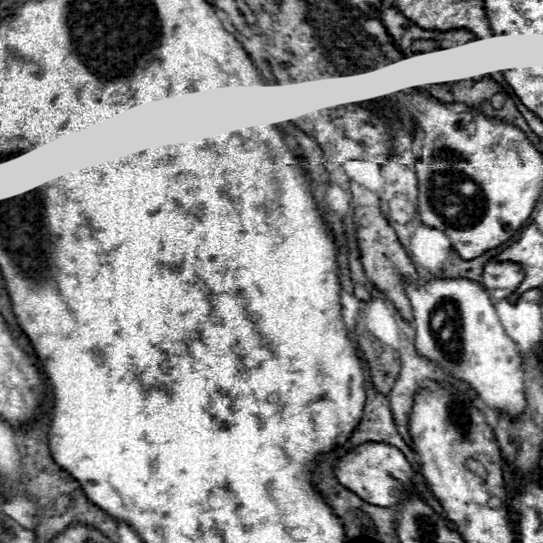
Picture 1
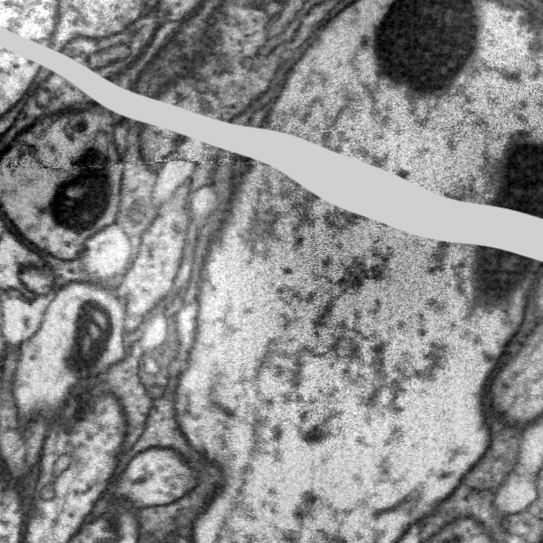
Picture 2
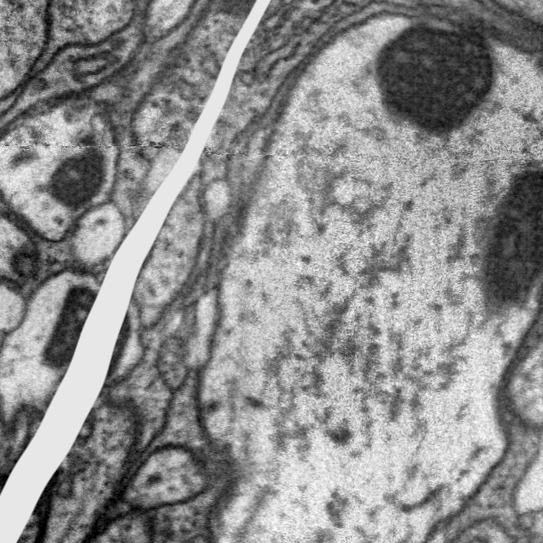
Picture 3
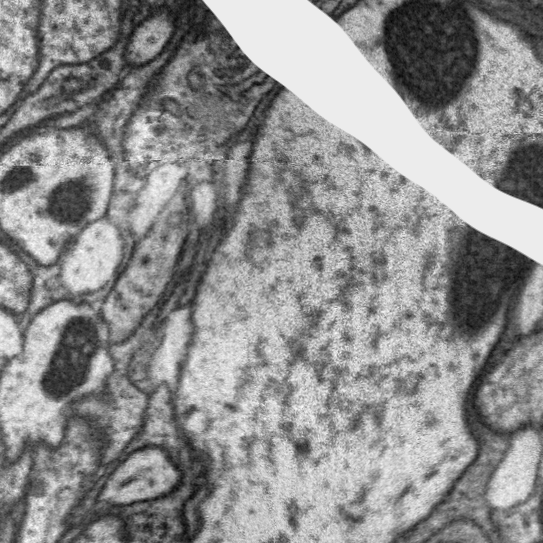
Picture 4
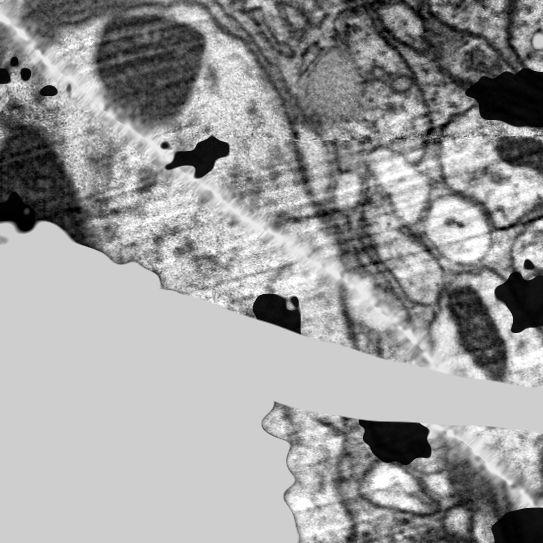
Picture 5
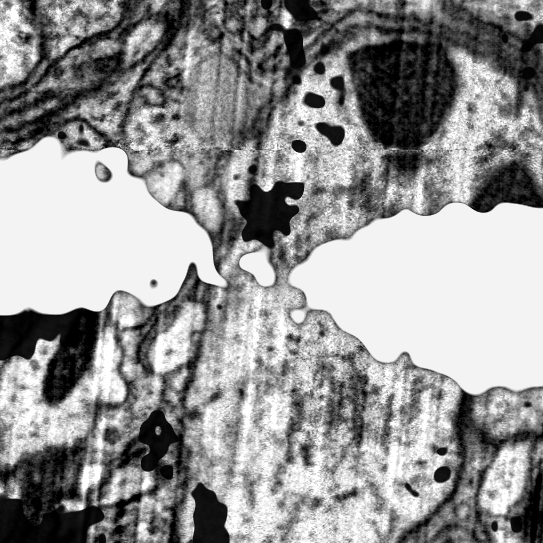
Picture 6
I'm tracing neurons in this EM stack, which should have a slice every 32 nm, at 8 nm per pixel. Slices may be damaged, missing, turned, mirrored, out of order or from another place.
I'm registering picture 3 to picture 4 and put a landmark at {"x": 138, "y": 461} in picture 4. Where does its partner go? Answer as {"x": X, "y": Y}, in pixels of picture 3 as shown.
{"x": 156, "y": 464}

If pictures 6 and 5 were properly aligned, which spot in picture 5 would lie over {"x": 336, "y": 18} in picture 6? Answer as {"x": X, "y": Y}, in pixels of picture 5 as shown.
{"x": 218, "y": 3}

